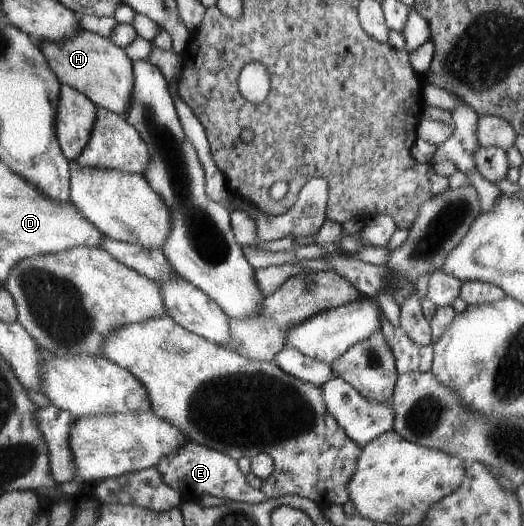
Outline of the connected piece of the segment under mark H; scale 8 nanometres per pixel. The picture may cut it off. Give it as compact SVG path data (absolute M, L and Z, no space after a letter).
M80 28L67 39L42 41L38 46L62 85L67 84L80 91L97 108L102 107L122 116L130 109L134 86L133 66L124 49L118 48L109 38Z

